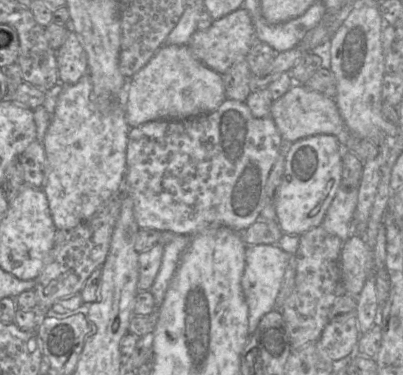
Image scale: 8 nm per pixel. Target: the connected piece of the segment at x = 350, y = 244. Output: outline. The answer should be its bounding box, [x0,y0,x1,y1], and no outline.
[340,236,375,295]

